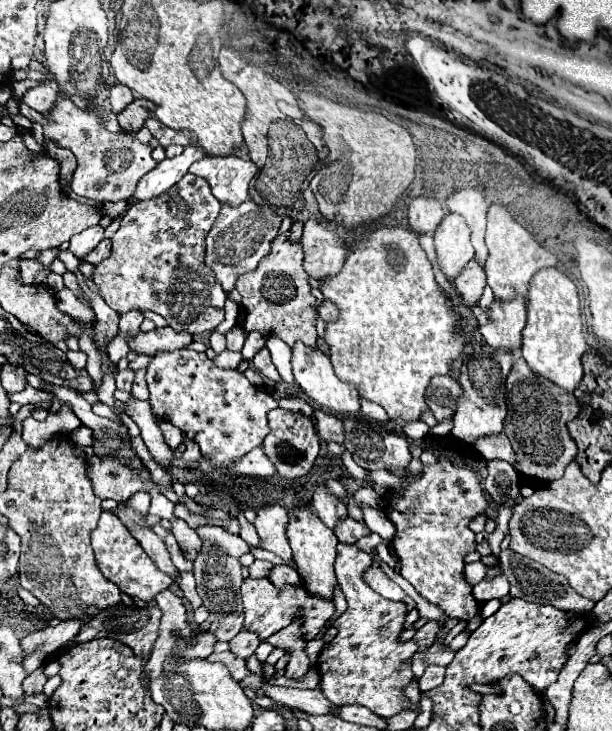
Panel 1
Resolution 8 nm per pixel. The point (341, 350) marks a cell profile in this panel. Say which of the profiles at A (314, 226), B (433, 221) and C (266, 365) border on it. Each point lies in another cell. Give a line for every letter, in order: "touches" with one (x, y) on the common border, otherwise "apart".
A: touches (341, 267)
B: touches (412, 232)
C: apart

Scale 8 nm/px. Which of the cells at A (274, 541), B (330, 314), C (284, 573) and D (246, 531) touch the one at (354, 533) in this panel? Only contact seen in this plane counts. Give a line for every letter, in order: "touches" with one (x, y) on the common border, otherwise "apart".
A: apart
B: apart
C: apart
D: apart

